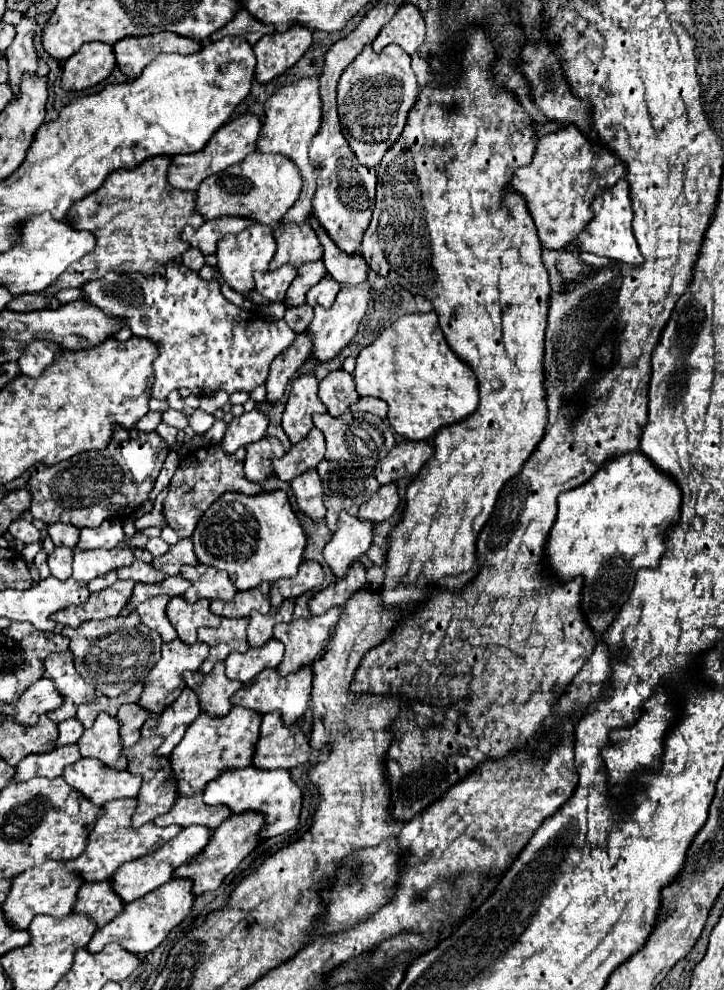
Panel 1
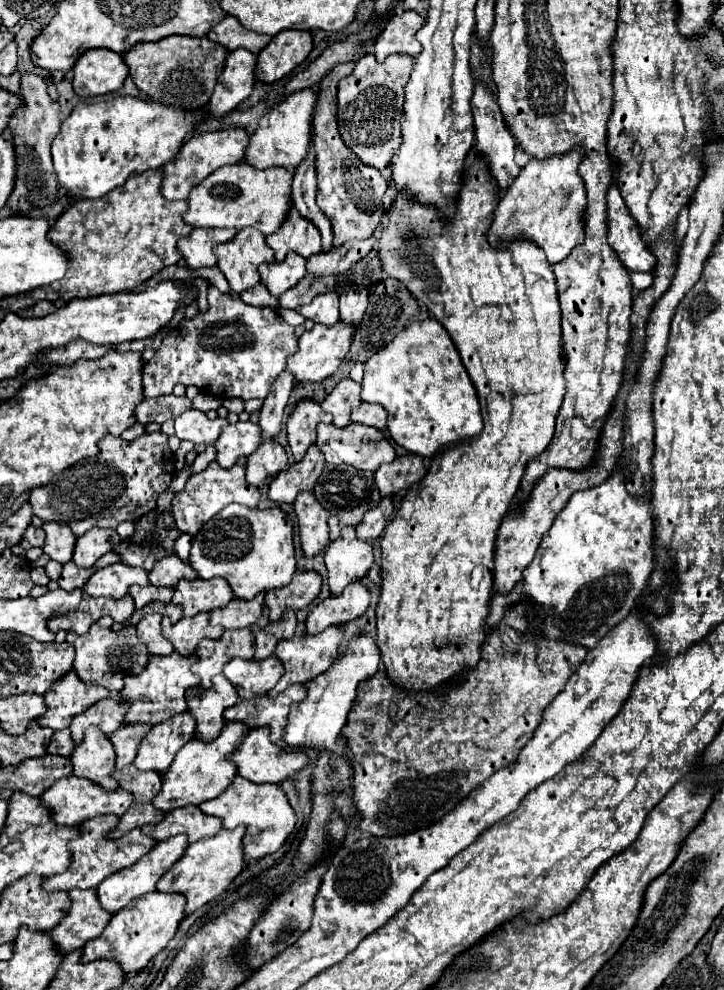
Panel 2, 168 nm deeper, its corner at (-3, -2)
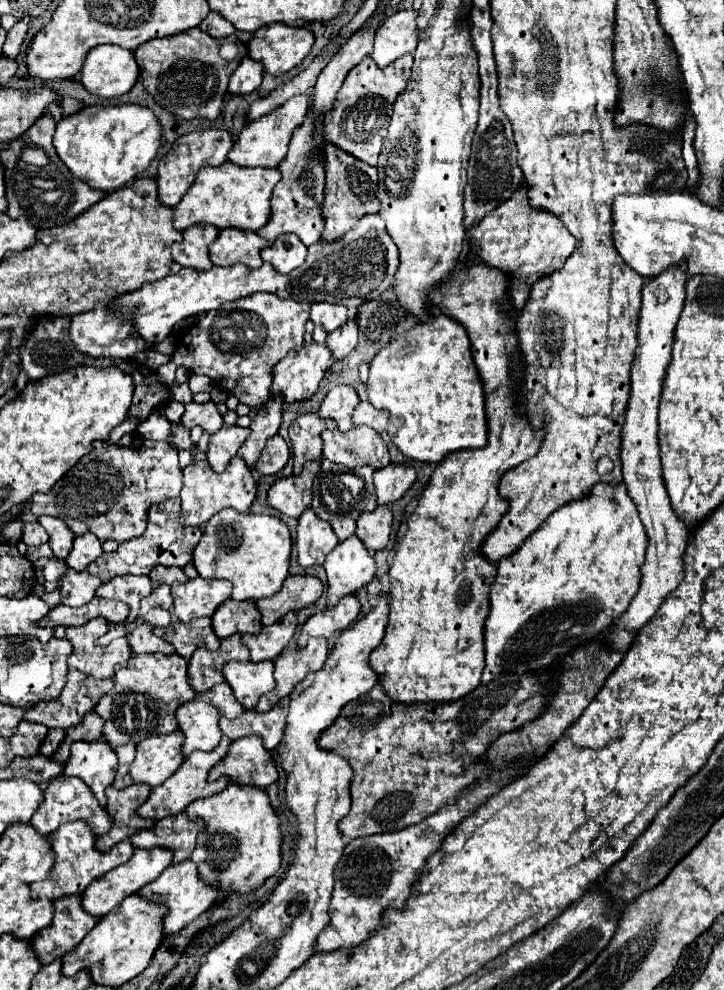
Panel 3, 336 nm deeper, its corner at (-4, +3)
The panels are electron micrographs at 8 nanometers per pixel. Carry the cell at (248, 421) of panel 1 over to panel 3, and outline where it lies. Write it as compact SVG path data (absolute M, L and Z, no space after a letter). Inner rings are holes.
M223 424L209 440L207 460L209 460L211 468L215 472L223 472L227 468L229 460L237 454L237 450L241 448L241 444L247 440L249 434L251 434L249 428L241 428L237 424L233 424L233 426Z

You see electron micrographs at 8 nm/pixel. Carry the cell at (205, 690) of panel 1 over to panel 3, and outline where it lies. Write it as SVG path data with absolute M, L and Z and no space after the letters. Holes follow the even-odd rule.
M227 682L213 686L211 690L197 694L191 702L185 702L177 708L177 722L179 722L179 730L185 734L185 744L183 744L183 756L189 756L193 750L213 750L219 740L221 740L221 730L219 730L219 718L227 716L227 718L235 718L235 714L239 714L239 710L243 710L237 702L237 698L233 696L231 686L227 686Z

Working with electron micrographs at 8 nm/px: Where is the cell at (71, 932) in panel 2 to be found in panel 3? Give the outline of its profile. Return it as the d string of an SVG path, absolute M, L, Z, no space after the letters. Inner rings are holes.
M81 894L63 896L55 900L55 916L51 926L39 930L39 934L33 936L31 946L43 964L53 962L55 958L71 952L97 922L97 916L83 910Z

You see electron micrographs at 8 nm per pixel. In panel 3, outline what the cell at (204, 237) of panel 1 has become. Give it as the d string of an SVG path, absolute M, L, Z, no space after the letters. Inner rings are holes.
M189 226L183 230L183 240L171 246L173 260L183 268L207 270L211 268L209 244L219 236L219 228L215 226Z

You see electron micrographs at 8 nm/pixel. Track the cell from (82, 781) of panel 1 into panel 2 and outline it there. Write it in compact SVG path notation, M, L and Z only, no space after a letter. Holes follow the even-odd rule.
M64 777L58 779L58 783L54 783L54 787L48 787L42 795L40 795L40 805L46 807L54 819L54 823L58 825L80 825L86 819L98 817L98 815L116 815L122 817L128 807L132 803L132 795L124 789L116 789L116 791L102 791L102 787L98 787L96 783L88 781L88 779L80 779L80 777Z

